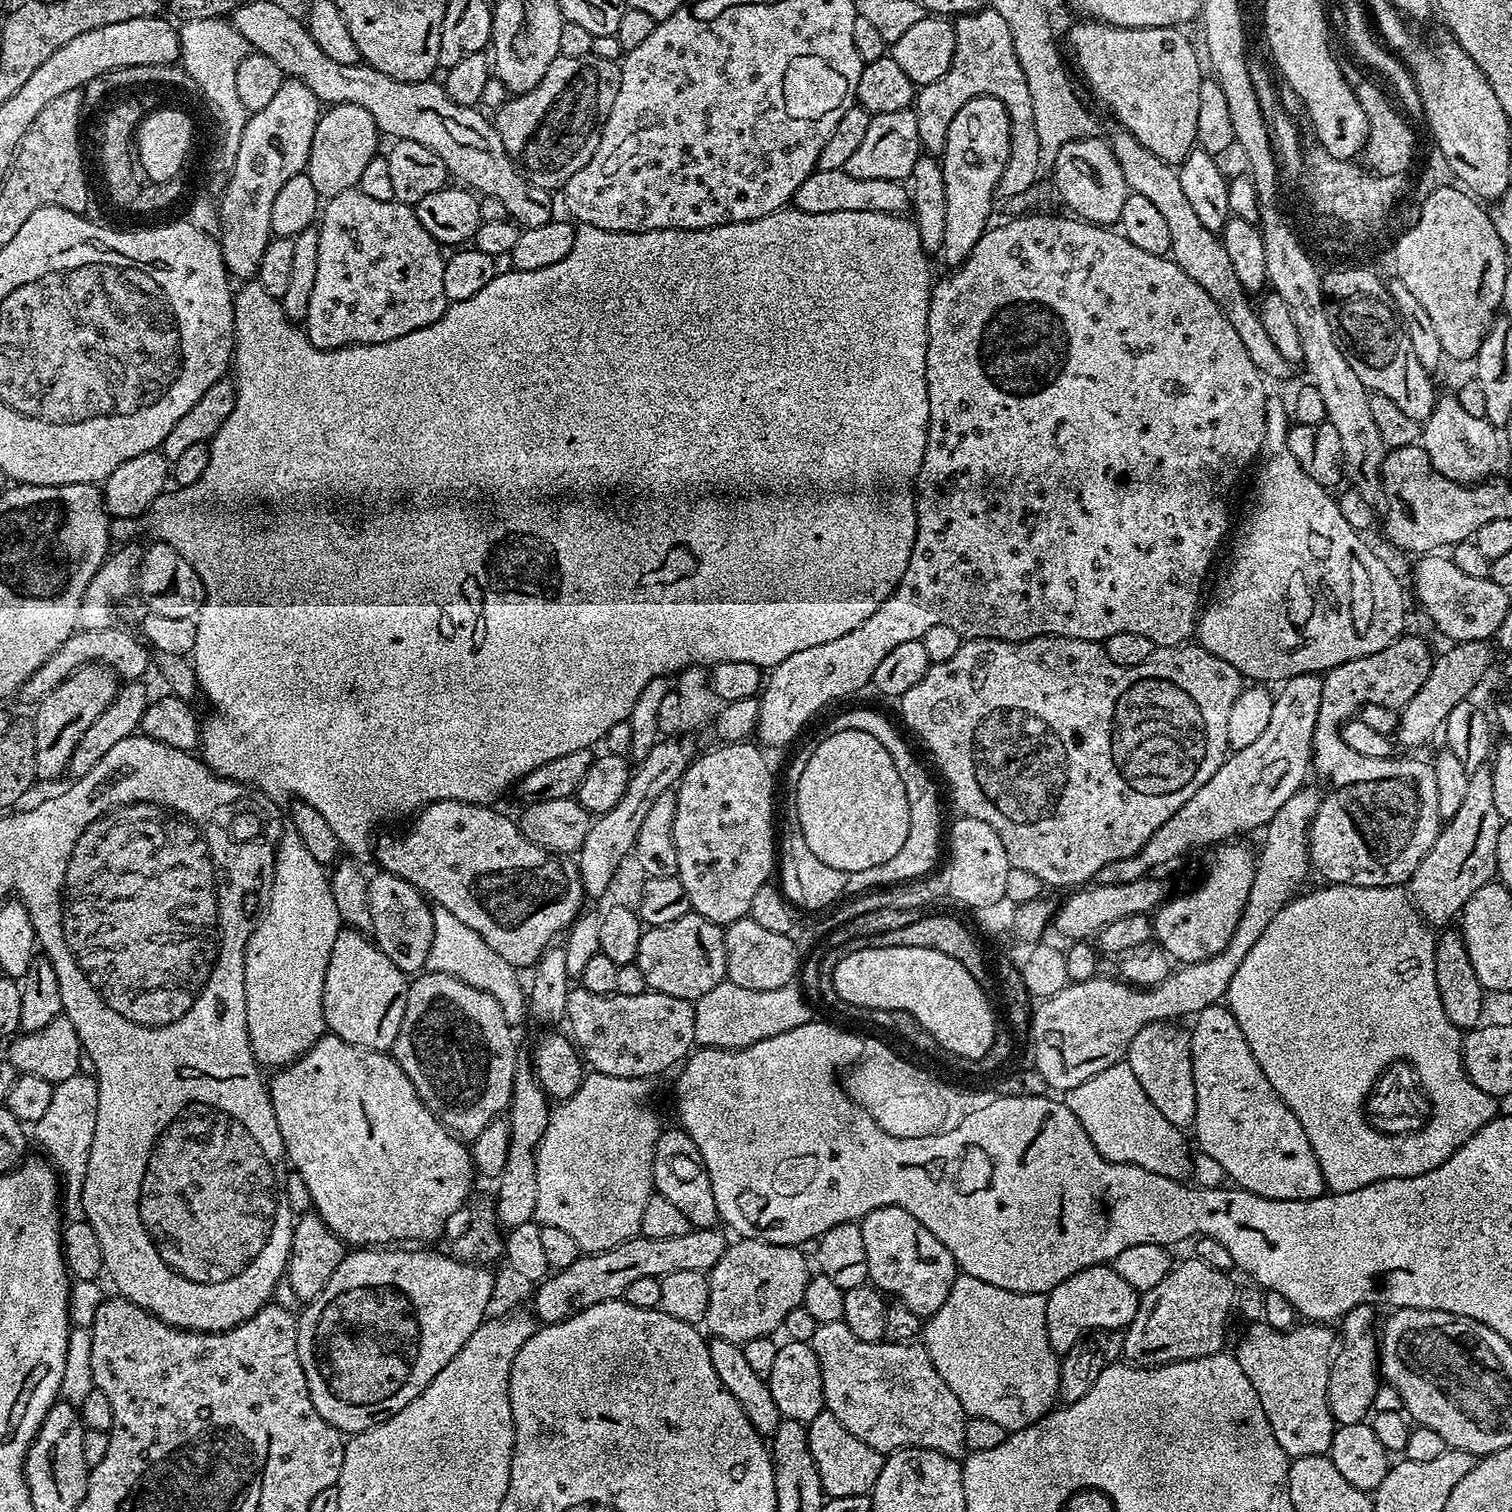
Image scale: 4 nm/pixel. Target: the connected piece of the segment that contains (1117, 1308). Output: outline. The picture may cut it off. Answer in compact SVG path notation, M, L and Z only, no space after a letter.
M1095 1264L1086 1270L1078 1270L1066 1282L1058 1282L1054 1290L1047 1293L1046 1334L1050 1338L1053 1352L1063 1354L1074 1346L1091 1328L1127 1329L1128 1323L1140 1305L1141 1293L1134 1290L1108 1264Z

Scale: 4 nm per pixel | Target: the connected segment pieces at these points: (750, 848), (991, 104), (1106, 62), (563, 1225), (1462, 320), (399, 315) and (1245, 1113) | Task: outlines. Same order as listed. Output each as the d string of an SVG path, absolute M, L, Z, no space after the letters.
M741 742L739 744L724 744L713 752L697 755L692 765L684 771L680 778L676 793L676 813L674 814L674 846L678 850L678 876L682 886L686 886L686 894L690 894L690 906L692 911L697 912L702 918L710 922L727 926L736 920L745 919L750 910L750 902L754 893L762 885L773 879L774 869L778 864L778 840L774 835L774 824L772 828L772 772L764 761L764 756L759 752L761 749L752 742Z
M983 96L974 98L954 114L947 131L944 149L940 153L943 166L943 186L945 187L946 215L945 237L942 238L940 258L949 269L960 267L977 245L982 234L987 231L992 210L992 198L997 188L1006 162L1009 160L1011 144L1011 124L1006 106L998 98Z
M1076 22L1068 32L1068 44L1076 59L1076 68L1084 75L1088 88L1116 112L1121 129L1142 142L1158 159L1173 166L1179 165L1196 144L1198 130L1198 86L1202 79L1200 60L1192 44L1175 28L1115 28L1099 22Z
M592 1070L571 1098L552 1108L546 1134L536 1149L538 1206L534 1220L541 1226L566 1230L578 1242L581 1253L605 1252L640 1235L642 1209L654 1195L654 1146L662 1131L662 1123L648 1105L652 1084L651 1079L616 1078Z
M1463 187L1434 190L1424 201L1420 217L1405 234L1403 244L1394 244L1396 272L1404 274L1410 294L1414 294L1426 314L1430 314L1445 357L1452 359L1453 356L1456 360L1471 361L1492 329L1492 321L1502 308L1502 286L1506 286L1506 270L1510 266L1510 257L1504 252L1498 230L1494 230L1491 215L1479 206Z
M359 187L341 188L336 196L327 197L322 208L322 215L318 220L320 237L318 238L318 275L314 277L314 290L310 293L310 308L306 310L306 318L302 322L303 331L308 340L322 350L334 350L335 348L349 348L352 344L377 344L378 342L390 342L394 338L402 338L402 334L410 334L414 330L422 330L422 326L430 326L430 322L438 322L442 314L447 310L449 301L446 298L446 289L442 286L442 270L446 259L441 245L428 233L426 226L418 222L418 214L415 207L410 204L401 204L399 200L387 200L378 202L378 198L370 198L362 194Z
M1223 1003L1211 1004L1206 1010L1199 1012L1194 1023L1196 1025L1191 1025L1190 1031L1192 1035L1194 1087L1197 1095L1197 1116L1194 1132L1196 1132L1197 1142L1200 1143L1198 1145L1199 1151L1210 1154L1210 1158L1214 1158L1214 1162L1218 1162L1218 1166L1222 1166L1225 1177L1235 1187L1244 1188L1247 1192L1253 1192L1262 1198L1270 1198L1271 1200L1313 1200L1316 1196L1325 1195L1326 1189L1322 1178L1322 1170L1318 1166L1318 1158L1314 1158L1310 1138L1306 1138L1306 1134L1302 1130L1302 1122L1298 1122L1298 1118L1290 1110L1290 1106L1286 1106L1286 1102L1282 1102L1278 1090L1274 1090L1274 1086L1270 1086L1270 1082L1266 1082L1266 1074L1262 1074L1262 1066L1258 1066L1254 1054L1250 1054L1250 1046L1247 1044L1242 1030L1238 1030L1238 1022L1232 1011Z

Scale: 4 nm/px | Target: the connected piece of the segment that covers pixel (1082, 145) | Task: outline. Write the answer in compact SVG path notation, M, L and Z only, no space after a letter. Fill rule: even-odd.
M1087 136L1084 140L1071 140L1058 150L1056 161L1050 165L1056 192L1073 217L1087 224L1116 226L1120 223L1122 206L1130 195L1126 180L1122 178L1122 168L1118 166L1107 139Z

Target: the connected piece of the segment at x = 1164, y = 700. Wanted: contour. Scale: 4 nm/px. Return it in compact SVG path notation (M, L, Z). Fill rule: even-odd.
M1035 636L1029 640L964 640L959 650L954 654L954 658L950 658L946 662L929 664L922 682L917 682L912 689L906 690L906 694L899 696L898 704L900 704L900 716L904 719L905 725L903 724L903 727L905 729L908 727L924 743L925 750L932 755L933 762L940 767L940 772L944 775L949 790L952 791L952 800L956 803L957 813L986 822L990 826L990 830L994 830L994 834L998 834L998 838L1002 838L1002 846L1006 850L1006 858L1011 867L1026 870L1026 874L1034 874L1034 878L1041 880L1049 889L1072 890L1077 886L1087 885L1099 877L1102 866L1106 866L1110 862L1118 862L1122 858L1128 858L1138 850L1142 850L1142 846L1152 837L1154 830L1158 830L1158 826L1162 826L1162 822L1169 820L1187 800L1194 798L1198 789L1206 786L1206 782L1210 782L1210 778L1220 769L1220 765L1224 763L1226 753L1229 751L1228 739L1226 738L1226 718L1230 715L1230 706L1234 706L1234 698L1238 698L1241 690L1242 677L1239 670L1230 666L1230 662L1219 660L1196 642L1189 642L1174 648L1157 647L1151 658L1138 666L1118 666L1110 662L1103 643L1095 640L1066 638L1065 636Z

